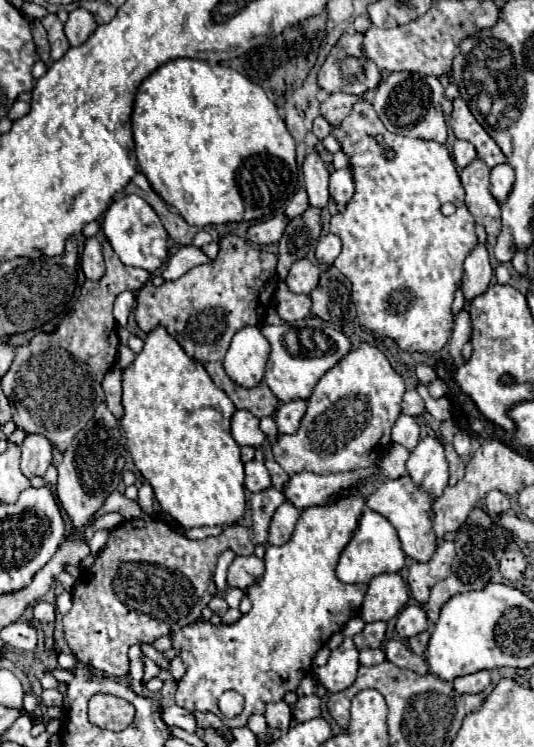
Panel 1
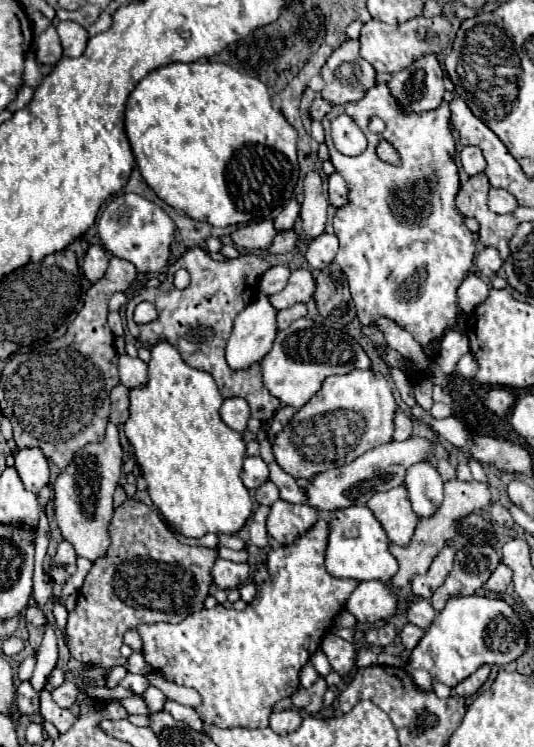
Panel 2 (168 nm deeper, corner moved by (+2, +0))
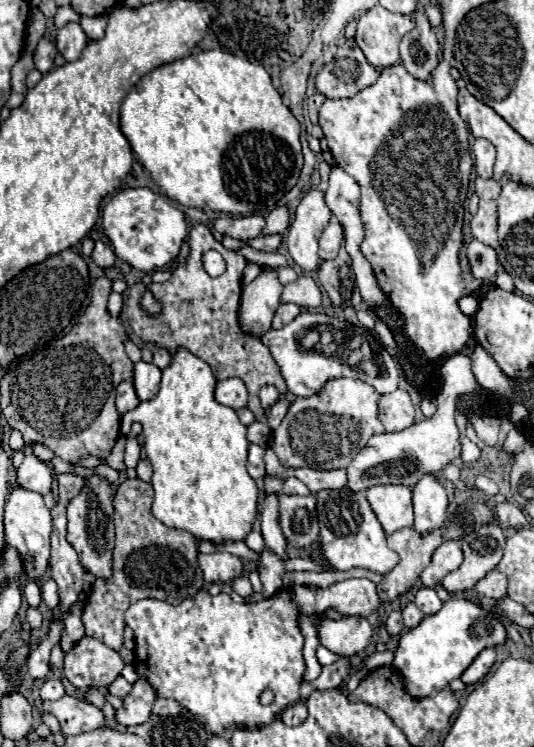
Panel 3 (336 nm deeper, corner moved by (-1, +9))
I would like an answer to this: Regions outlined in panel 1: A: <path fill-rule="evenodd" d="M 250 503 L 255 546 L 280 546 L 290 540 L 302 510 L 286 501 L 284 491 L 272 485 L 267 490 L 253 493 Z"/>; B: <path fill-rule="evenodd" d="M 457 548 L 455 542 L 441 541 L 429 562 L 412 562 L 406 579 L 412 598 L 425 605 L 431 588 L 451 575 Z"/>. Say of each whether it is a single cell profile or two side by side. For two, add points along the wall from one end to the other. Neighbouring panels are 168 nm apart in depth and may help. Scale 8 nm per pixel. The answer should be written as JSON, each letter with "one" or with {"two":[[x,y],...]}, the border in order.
{"A":{"two":[[286,501],[272,514],[266,539],[268,544]]},"B":"one"}

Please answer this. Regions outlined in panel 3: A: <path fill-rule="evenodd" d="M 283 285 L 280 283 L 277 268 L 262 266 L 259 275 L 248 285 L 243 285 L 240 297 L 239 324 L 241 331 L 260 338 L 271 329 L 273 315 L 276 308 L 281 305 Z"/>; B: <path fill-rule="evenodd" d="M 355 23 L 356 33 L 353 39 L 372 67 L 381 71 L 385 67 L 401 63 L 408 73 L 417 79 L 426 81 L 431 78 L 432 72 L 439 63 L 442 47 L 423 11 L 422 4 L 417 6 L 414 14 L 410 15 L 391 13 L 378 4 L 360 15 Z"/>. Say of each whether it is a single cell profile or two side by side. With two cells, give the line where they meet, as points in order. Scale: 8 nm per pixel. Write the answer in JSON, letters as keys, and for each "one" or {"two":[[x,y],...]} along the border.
{"A":"one","B":{"two":[[413,14],[415,24],[398,44],[400,62]]}}

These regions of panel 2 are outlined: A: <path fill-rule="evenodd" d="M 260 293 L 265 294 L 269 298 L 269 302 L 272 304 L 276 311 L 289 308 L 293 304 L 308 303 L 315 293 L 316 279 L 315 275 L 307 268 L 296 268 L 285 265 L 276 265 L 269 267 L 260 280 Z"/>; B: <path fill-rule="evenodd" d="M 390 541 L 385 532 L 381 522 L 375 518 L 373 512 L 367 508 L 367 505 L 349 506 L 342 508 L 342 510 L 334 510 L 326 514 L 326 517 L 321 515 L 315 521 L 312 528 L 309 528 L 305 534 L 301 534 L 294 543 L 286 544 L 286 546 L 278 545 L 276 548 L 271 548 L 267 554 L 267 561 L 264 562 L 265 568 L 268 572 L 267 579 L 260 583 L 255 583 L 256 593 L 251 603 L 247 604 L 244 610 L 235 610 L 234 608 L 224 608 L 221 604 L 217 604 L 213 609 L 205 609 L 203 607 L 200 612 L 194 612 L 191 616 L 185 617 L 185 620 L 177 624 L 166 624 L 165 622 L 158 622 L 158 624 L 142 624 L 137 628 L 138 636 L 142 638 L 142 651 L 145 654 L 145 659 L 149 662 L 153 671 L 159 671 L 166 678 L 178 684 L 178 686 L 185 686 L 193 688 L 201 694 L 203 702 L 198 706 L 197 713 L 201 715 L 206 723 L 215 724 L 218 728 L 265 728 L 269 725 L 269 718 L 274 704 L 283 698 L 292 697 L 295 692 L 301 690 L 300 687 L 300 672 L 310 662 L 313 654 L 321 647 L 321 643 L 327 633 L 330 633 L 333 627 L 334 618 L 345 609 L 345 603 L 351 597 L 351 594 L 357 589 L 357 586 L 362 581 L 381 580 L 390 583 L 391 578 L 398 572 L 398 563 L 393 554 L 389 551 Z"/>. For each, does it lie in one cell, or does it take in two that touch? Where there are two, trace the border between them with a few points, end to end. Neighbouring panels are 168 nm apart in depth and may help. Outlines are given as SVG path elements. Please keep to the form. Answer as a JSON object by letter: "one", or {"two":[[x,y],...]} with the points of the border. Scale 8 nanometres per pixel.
{"A":{"two":[[291,268],[284,286],[277,293],[272,293],[268,297]]},"B":{"two":[[326,517],[329,530],[324,554],[325,569],[335,577],[353,578],[359,582]]}}

